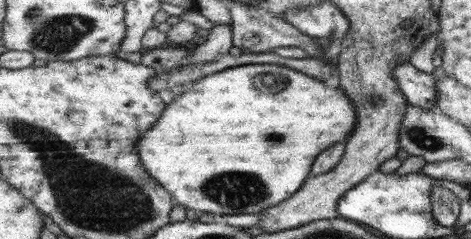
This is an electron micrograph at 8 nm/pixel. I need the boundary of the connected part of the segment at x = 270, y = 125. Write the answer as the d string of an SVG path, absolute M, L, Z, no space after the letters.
M245 64L227 68L195 81L187 91L175 95L163 118L137 142L145 170L173 196L174 205L213 215L260 215L284 203L300 191L311 176L315 158L335 142L349 139L357 127L355 102L340 87L332 88L319 78L303 76L297 70L281 68L287 74L287 88L265 96L255 88L255 76L277 74L279 64Z

